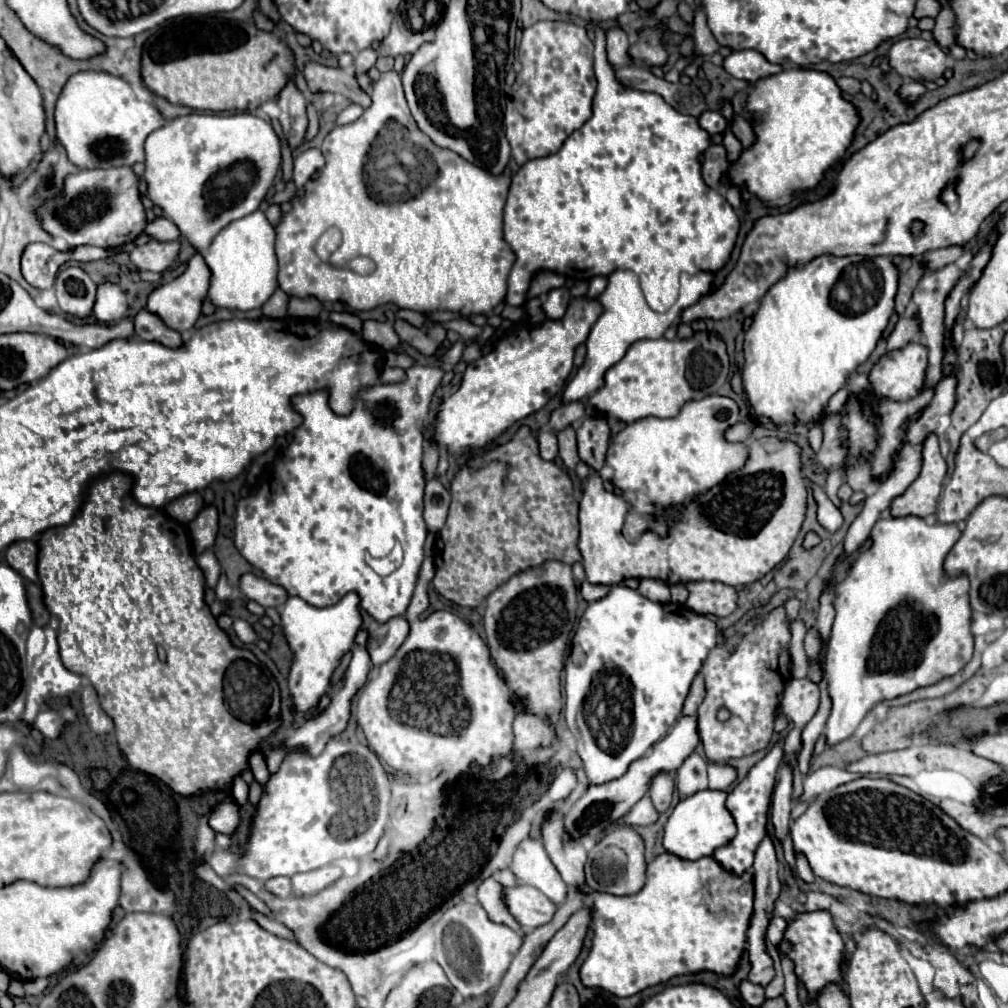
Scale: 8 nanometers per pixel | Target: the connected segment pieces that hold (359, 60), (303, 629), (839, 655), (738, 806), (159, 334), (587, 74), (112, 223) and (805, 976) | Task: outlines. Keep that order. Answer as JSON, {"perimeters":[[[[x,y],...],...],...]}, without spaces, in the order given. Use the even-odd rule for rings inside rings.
{"perimeters":[[[[365,48],[363,52],[359,52],[359,54],[355,56],[355,72],[357,72],[357,76],[363,74],[363,72],[367,72],[367,70],[375,64],[377,56],[379,56],[379,54],[377,54],[373,48]]],[[[349,592],[335,606],[317,608],[301,600],[299,596],[291,596],[281,606],[281,624],[285,630],[285,638],[289,648],[293,650],[293,664],[289,672],[289,690],[295,700],[295,708],[299,712],[309,710],[319,702],[319,698],[329,688],[329,678],[333,670],[339,666],[341,658],[351,650],[355,636],[361,628],[361,608],[359,596]]],[[[917,516],[879,520],[873,526],[871,548],[855,560],[847,578],[833,590],[835,620],[825,656],[825,680],[831,698],[831,714],[823,732],[827,746],[835,746],[853,736],[875,704],[953,676],[971,660],[969,578],[965,574],[949,576],[943,568],[945,556],[959,538],[961,528],[957,524],[927,524]]],[[[777,742],[763,760],[759,760],[751,770],[749,774],[729,792],[729,798],[727,798],[727,808],[729,812],[733,814],[735,818],[735,824],[737,824],[737,834],[735,838],[727,844],[727,846],[721,846],[715,850],[713,858],[723,866],[727,868],[729,872],[735,872],[735,874],[743,874],[747,872],[751,866],[753,866],[753,858],[755,858],[755,850],[759,846],[759,840],[763,840],[763,832],[765,832],[765,824],[767,824],[767,810],[769,810],[769,798],[771,798],[771,792],[775,788],[775,776],[779,772],[779,764],[783,760],[783,742]]],[[[141,310],[135,316],[135,334],[143,340],[159,342],[169,348],[181,348],[183,346],[183,336],[177,330],[171,330],[163,324],[163,320],[155,314],[149,314],[147,310]]],[[[537,22],[525,28],[519,60],[523,68],[511,88],[515,112],[505,112],[505,124],[511,156],[523,166],[527,160],[555,154],[565,138],[591,118],[597,80],[593,74],[593,42],[587,38],[587,30],[575,24]]],[[[129,166],[79,170],[65,178],[65,194],[47,200],[39,212],[43,228],[51,236],[65,238],[69,246],[101,246],[115,248],[133,242],[145,226],[145,210],[141,204],[137,176]]],[[[819,910],[819,912],[809,912],[809,914],[797,914],[795,920],[789,922],[781,946],[787,952],[787,956],[795,962],[797,978],[803,980],[811,998],[815,998],[817,992],[825,984],[843,980],[841,978],[841,964],[843,964],[845,944],[839,936],[839,932],[835,930],[829,912]]]]}

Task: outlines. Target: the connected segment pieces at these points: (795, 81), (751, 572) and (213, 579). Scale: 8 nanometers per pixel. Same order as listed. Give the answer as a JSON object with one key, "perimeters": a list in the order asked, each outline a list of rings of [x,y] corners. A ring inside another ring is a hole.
{"perimeters":[[[[799,66],[753,82],[745,110],[753,120],[755,142],[727,168],[721,186],[747,188],[771,208],[789,204],[797,192],[815,190],[827,170],[843,158],[861,122],[859,110],[843,98],[831,74]]],[[[775,436],[759,438],[749,442],[749,460],[743,470],[727,478],[727,484],[711,488],[705,496],[683,506],[683,518],[677,516],[677,510],[669,512],[669,536],[659,538],[653,532],[645,532],[639,540],[629,542],[623,534],[623,522],[629,512],[627,500],[603,488],[599,472],[591,472],[587,488],[579,502],[579,550],[583,556],[583,568],[591,584],[609,584],[615,586],[627,578],[657,578],[667,584],[687,584],[695,580],[715,580],[729,586],[751,584],[761,580],[771,572],[783,558],[789,554],[807,510],[807,480],[801,474],[801,448],[791,440],[781,440]]],[[[205,550],[203,554],[197,556],[197,564],[201,566],[203,574],[205,574],[205,580],[207,580],[207,586],[215,588],[217,580],[219,580],[219,562],[213,554],[213,550]]]]}

